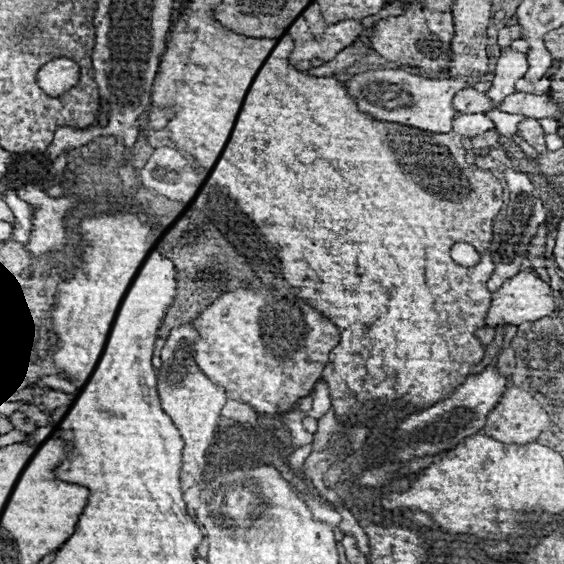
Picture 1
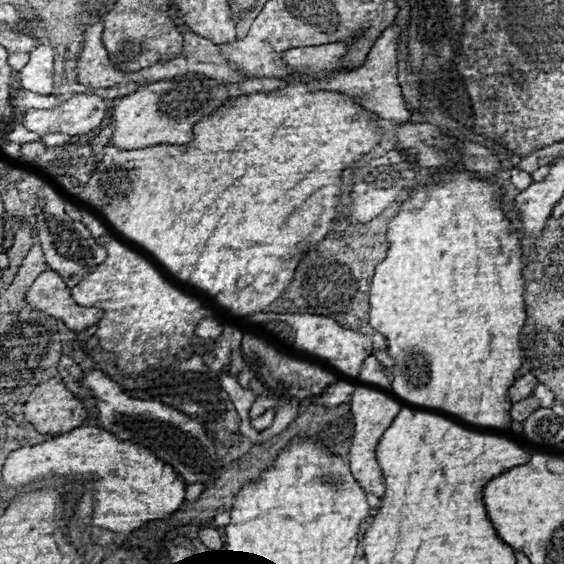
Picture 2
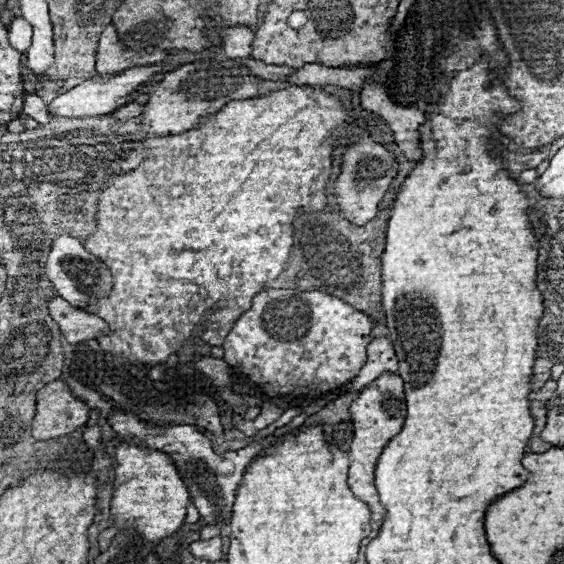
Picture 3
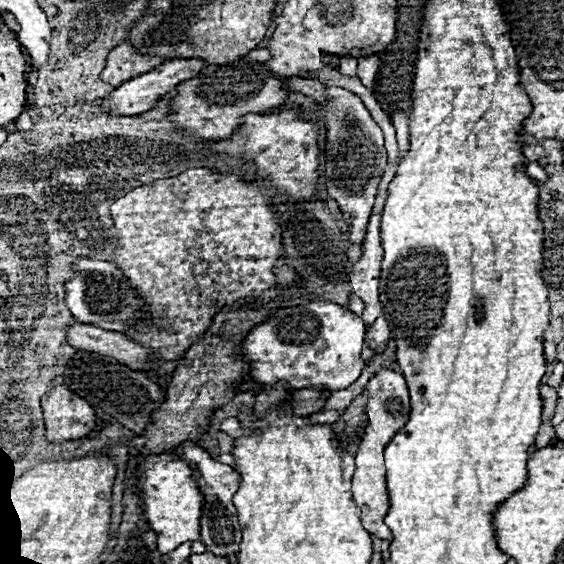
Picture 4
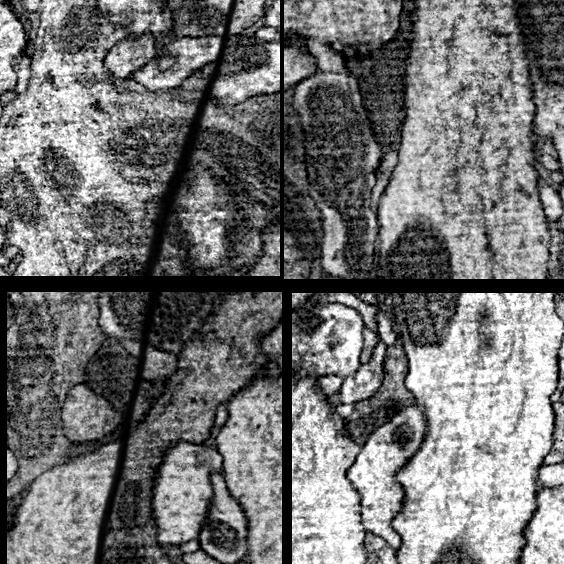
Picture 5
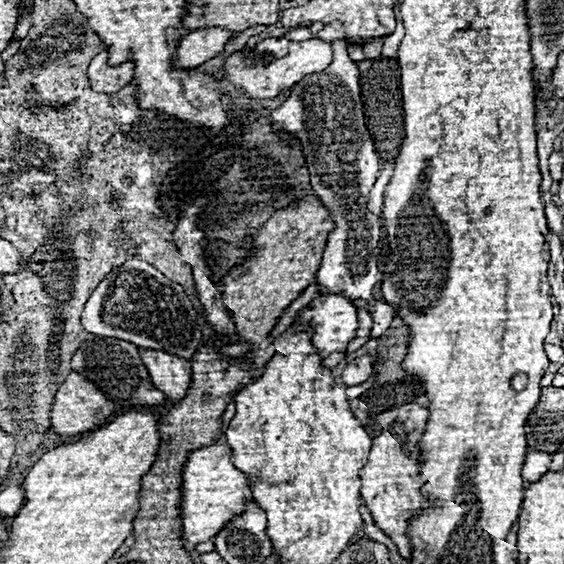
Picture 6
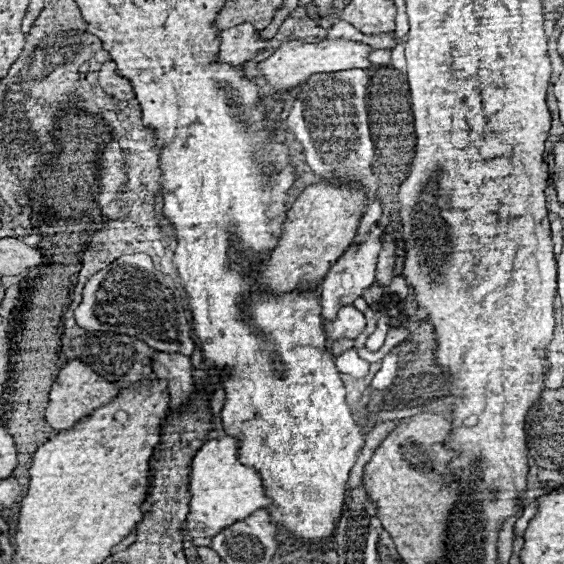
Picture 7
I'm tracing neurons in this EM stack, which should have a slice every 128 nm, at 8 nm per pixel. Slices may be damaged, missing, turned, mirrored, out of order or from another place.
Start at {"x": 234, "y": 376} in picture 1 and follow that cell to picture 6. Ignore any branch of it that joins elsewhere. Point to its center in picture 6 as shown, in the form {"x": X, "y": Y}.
{"x": 335, "y": 318}

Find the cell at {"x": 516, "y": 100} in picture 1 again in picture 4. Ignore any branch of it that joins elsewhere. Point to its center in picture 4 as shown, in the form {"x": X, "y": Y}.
{"x": 136, "y": 96}

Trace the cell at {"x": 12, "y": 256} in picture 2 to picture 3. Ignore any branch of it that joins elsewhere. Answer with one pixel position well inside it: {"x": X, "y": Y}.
{"x": 0, "y": 277}

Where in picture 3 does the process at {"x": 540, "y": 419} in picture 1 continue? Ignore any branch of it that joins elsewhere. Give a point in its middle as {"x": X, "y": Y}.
{"x": 59, "y": 412}

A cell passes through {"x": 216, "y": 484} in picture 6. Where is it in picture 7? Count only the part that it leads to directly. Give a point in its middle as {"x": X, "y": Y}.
{"x": 224, "y": 493}

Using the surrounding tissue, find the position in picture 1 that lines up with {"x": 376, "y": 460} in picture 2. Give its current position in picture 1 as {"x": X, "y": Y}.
{"x": 185, "y": 465}

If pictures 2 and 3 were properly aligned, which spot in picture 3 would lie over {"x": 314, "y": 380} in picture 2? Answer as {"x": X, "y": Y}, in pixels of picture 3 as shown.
{"x": 306, "y": 396}

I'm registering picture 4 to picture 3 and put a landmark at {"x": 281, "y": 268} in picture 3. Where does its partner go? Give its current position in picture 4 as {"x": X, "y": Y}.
{"x": 283, "y": 278}

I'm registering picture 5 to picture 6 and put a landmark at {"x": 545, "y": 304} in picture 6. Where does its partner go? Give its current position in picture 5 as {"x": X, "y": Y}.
{"x": 557, "y": 319}

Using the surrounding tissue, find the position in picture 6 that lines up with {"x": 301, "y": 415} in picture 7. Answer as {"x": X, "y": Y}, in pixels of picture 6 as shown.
{"x": 308, "y": 421}

